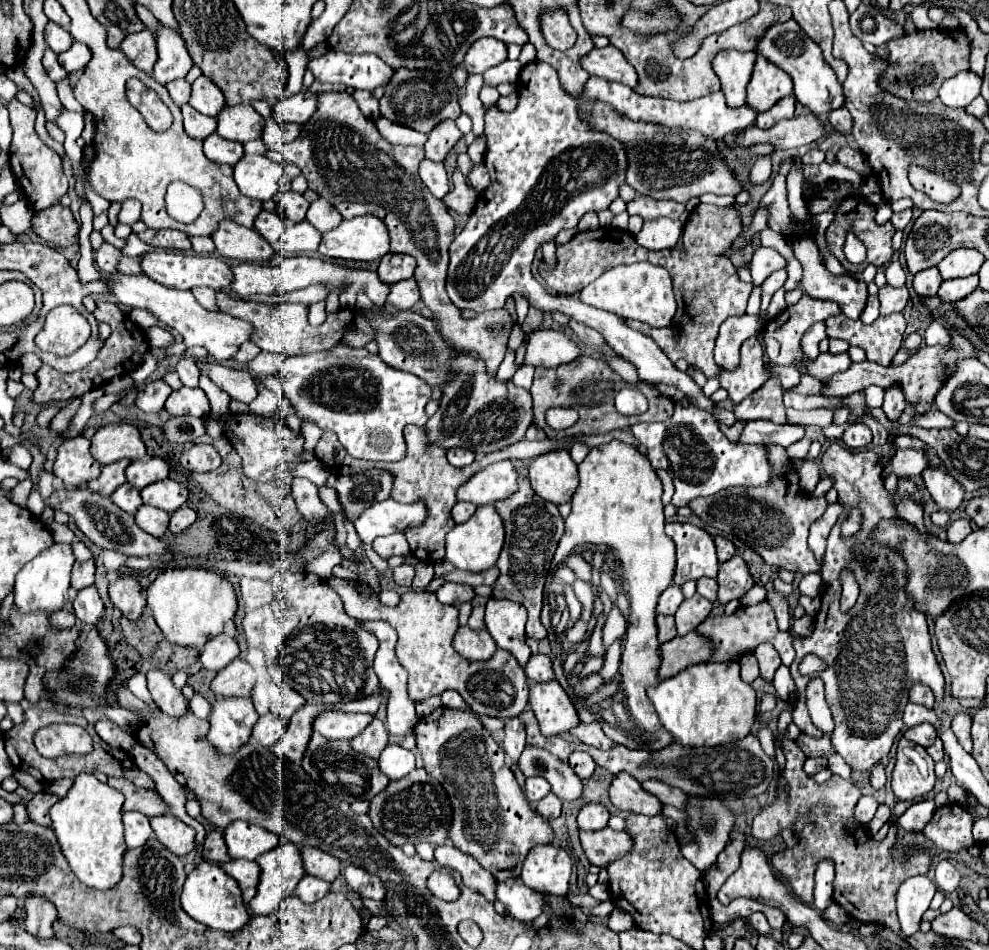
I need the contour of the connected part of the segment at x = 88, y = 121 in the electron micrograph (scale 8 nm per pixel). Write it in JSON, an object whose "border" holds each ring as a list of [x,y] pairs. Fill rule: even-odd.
{"border":[[[85,114],[85,128],[83,128],[81,138],[85,140],[87,146],[91,146],[93,144],[93,136],[95,136],[95,118],[91,114]]]}

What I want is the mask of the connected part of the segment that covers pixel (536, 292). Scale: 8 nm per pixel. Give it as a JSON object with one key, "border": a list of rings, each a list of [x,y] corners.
{"border":[[[531,62],[523,66],[519,74],[519,104],[511,112],[499,112],[495,106],[487,110],[485,116],[485,136],[487,136],[487,152],[485,152],[485,168],[491,174],[491,188],[477,198],[477,206],[467,222],[467,226],[461,230],[461,234],[455,236],[451,248],[449,248],[449,274],[447,274],[447,294],[451,302],[459,310],[475,310],[475,312],[491,312],[505,306],[505,300],[521,292],[533,308],[541,310],[559,310],[567,314],[569,318],[575,318],[577,322],[583,322],[591,328],[595,328],[605,342],[613,348],[617,356],[631,362],[637,368],[637,374],[645,382],[653,384],[671,384],[679,388],[685,396],[693,398],[693,404],[711,412],[713,402],[703,394],[703,390],[691,380],[687,372],[681,372],[675,368],[675,364],[659,350],[655,342],[651,342],[649,336],[631,330],[623,318],[617,318],[611,312],[593,308],[583,304],[577,296],[551,296],[533,276],[531,276],[531,262],[535,258],[535,250],[541,246],[543,240],[549,240],[557,236],[561,230],[577,228],[579,220],[587,212],[599,212],[607,210],[609,204],[619,196],[619,184],[625,182],[625,168],[627,168],[627,156],[623,144],[613,140],[607,134],[591,132],[577,116],[579,102],[573,100],[569,94],[563,92],[563,88],[557,82],[555,70],[545,62]]]}

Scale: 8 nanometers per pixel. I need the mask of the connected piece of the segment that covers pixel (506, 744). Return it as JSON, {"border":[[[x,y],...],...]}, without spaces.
{"border":[[[517,716],[509,718],[507,724],[505,724],[503,748],[505,748],[507,756],[511,758],[511,762],[517,764],[517,758],[519,758],[519,754],[525,748],[525,726],[523,726],[523,722]]]}

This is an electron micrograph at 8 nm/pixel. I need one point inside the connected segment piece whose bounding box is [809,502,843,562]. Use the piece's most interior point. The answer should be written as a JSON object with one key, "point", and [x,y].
{"point":[820,529]}

